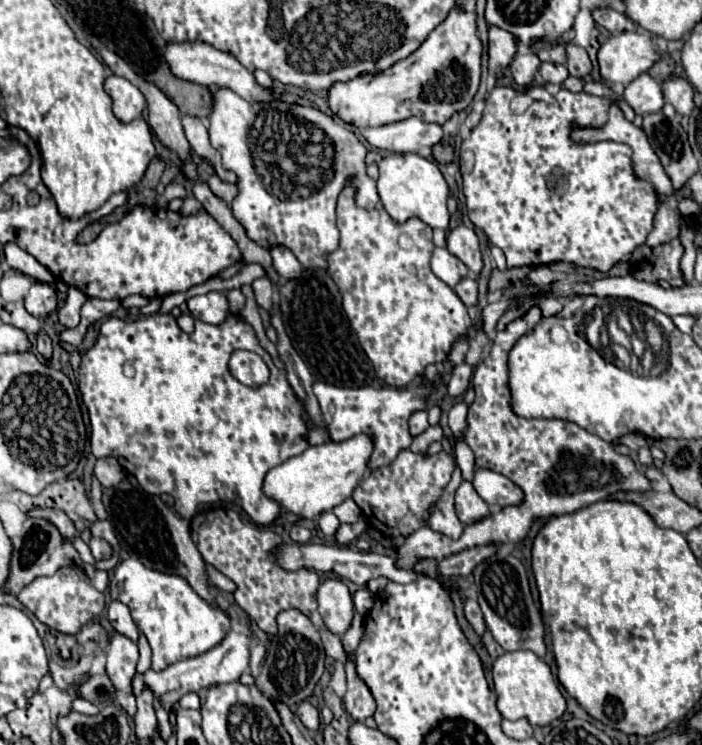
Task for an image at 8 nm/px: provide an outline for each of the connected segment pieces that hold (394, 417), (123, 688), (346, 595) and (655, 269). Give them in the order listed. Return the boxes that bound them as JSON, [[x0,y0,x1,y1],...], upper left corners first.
[[314,382,430,470],[106,632,138,714],[316,578,354,636],[635,238,684,286]]

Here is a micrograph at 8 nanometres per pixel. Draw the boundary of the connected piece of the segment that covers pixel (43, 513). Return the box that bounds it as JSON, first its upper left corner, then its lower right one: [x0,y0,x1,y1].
[26,508,76,540]

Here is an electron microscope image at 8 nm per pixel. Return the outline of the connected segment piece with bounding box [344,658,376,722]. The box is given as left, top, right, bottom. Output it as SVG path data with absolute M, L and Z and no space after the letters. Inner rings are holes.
M350 658L346 660L346 680L348 690L344 696L344 706L356 722L364 722L376 712L376 700L366 682L356 674L356 664Z

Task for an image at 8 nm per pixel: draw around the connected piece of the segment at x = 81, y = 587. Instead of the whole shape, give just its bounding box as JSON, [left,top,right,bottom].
[16,566,104,636]

